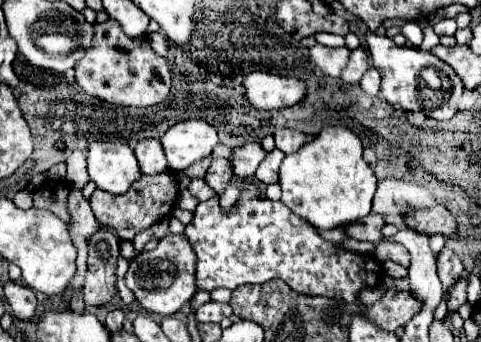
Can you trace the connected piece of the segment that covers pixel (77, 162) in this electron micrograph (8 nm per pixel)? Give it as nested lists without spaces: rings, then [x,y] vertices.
[[[75,150],[75,152],[67,158],[67,184],[69,184],[71,188],[83,188],[87,180],[89,180],[87,156],[85,156],[85,152]]]

